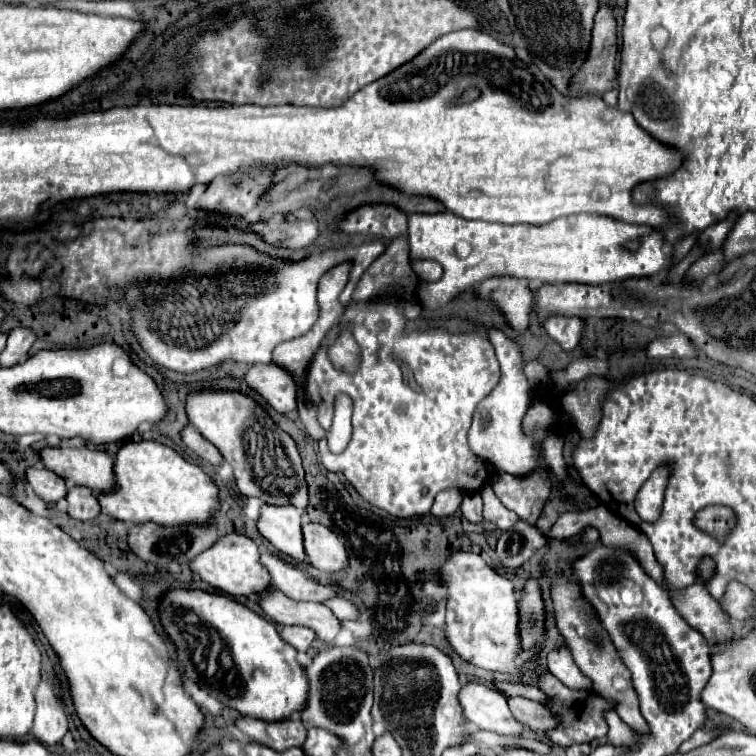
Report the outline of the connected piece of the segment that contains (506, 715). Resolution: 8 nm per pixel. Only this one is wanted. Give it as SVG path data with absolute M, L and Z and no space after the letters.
M465 683L459 699L465 719L477 729L487 727L487 731L503 737L519 737L525 729L525 725L513 717L507 701L497 691L491 691L479 683Z

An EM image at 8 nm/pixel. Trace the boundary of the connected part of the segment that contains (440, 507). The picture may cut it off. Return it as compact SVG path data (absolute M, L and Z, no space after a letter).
M451 487L451 489L445 489L441 491L437 497L435 497L435 503L431 507L431 513L441 517L441 515L451 515L459 509L463 501L463 491L457 489L457 487Z

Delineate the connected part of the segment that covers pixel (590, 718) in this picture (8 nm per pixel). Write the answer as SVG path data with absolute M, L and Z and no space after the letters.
M537 667L535 671L541 675L541 679L539 679L541 691L545 691L551 699L555 699L555 705L551 703L549 709L553 713L557 713L557 717L561 717L561 727L555 727L553 731L545 733L553 743L557 743L561 747L569 747L575 743L591 743L593 739L605 739L607 737L607 723L603 719L603 711L607 711L611 707L609 707L609 703L605 703L605 699L601 699L599 695L595 695L591 691L567 689L551 673L547 673L541 667Z

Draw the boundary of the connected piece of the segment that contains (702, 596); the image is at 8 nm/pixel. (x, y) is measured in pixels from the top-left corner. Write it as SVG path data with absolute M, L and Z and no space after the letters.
M693 583L685 587L683 591L669 591L671 603L677 609L677 613L693 627L697 629L705 639L709 639L713 645L725 643L733 637L733 629L727 623L727 615L721 609L719 601L715 601L707 589L699 583Z

